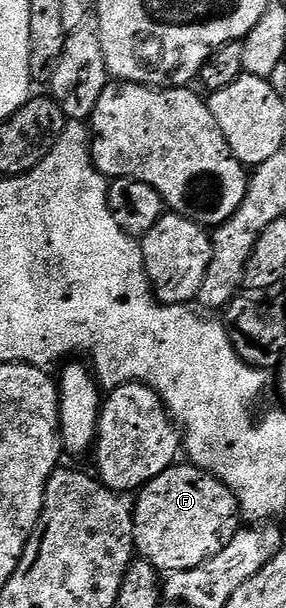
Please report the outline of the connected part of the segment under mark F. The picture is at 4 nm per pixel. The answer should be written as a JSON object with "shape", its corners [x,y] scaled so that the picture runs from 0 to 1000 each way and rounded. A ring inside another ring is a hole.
{"shape":[[[664,760],[601,763],[563,780],[549,780],[549,786],[535,786],[517,796],[483,804],[472,819],[472,829],[465,822],[465,847],[472,852],[476,910],[497,919],[517,921],[545,938],[570,944],[703,931],[731,918],[762,911],[822,883],[843,867],[843,844],[829,819],[755,783],[713,776],[703,770],[685,770]]]}

